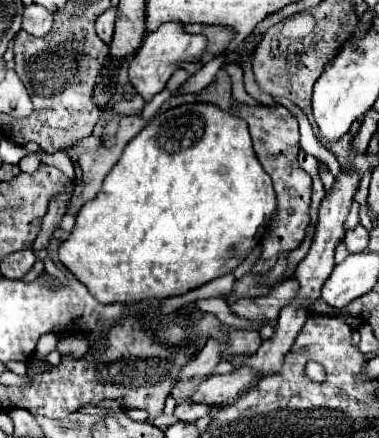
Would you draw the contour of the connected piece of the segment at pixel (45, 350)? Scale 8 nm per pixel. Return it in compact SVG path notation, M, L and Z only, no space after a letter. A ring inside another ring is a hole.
M48 333L48 335L40 337L38 349L36 349L36 355L38 355L40 363L46 363L46 357L48 357L48 353L52 353L56 349L56 343L58 343L58 335L54 335L54 333Z

